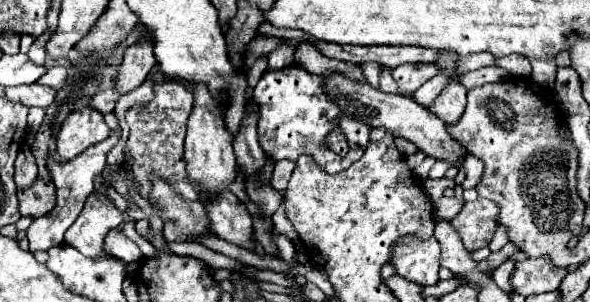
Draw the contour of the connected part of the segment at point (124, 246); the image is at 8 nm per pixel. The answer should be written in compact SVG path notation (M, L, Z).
M112 229L106 235L104 249L112 257L118 257L120 261L126 261L126 263L132 263L132 261L140 261L142 259L142 253L140 253L138 245L134 241L130 241L128 237L124 237L124 233L120 229Z

